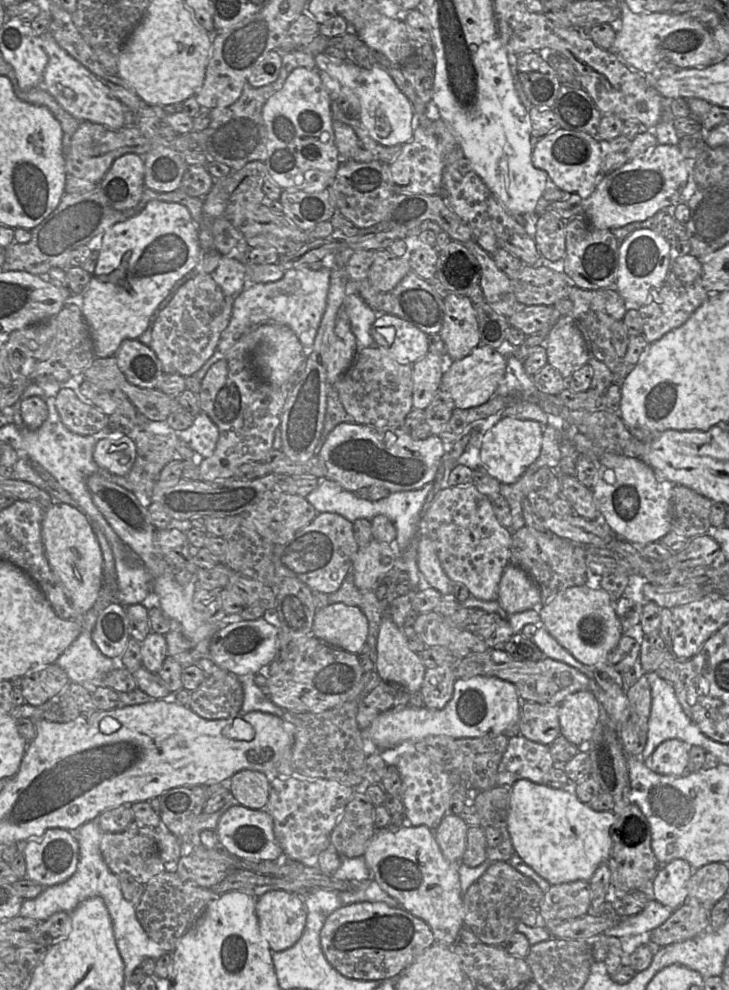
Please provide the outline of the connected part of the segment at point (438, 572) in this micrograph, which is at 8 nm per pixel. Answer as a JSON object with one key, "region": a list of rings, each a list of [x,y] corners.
{"region":[[[417,536],[417,566],[423,580],[441,596],[451,594],[452,581],[442,569],[435,547],[426,536]]]}

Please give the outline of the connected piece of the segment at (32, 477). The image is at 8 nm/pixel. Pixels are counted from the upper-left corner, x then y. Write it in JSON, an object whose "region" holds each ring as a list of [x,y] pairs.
{"region":[[[19,457],[13,466],[12,478],[22,480],[46,490],[53,501],[78,507],[70,495],[59,485],[56,479],[40,466],[26,457]]]}

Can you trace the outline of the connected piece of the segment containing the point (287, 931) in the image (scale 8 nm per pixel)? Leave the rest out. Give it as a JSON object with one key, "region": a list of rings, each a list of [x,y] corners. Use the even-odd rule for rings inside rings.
{"region":[[[283,889],[269,890],[255,900],[261,934],[273,952],[291,948],[306,924],[304,897]]]}

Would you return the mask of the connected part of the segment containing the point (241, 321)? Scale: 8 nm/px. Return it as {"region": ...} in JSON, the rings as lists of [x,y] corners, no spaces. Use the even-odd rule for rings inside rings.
{"region":[[[303,266],[287,270],[283,277],[275,282],[247,283],[241,293],[234,298],[229,323],[222,332],[215,351],[194,376],[202,381],[211,365],[223,357],[244,332],[263,323],[290,327],[302,344],[305,357],[308,357],[326,310],[330,277],[331,270],[327,267],[313,270]]]}

